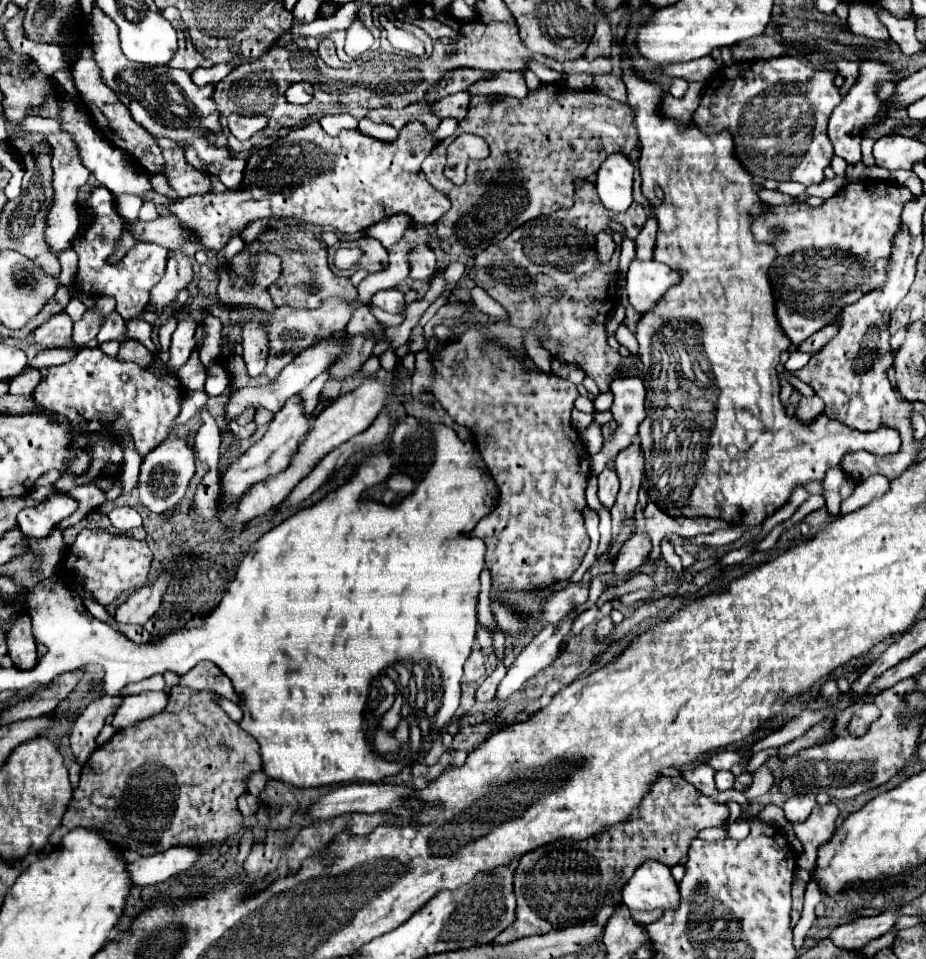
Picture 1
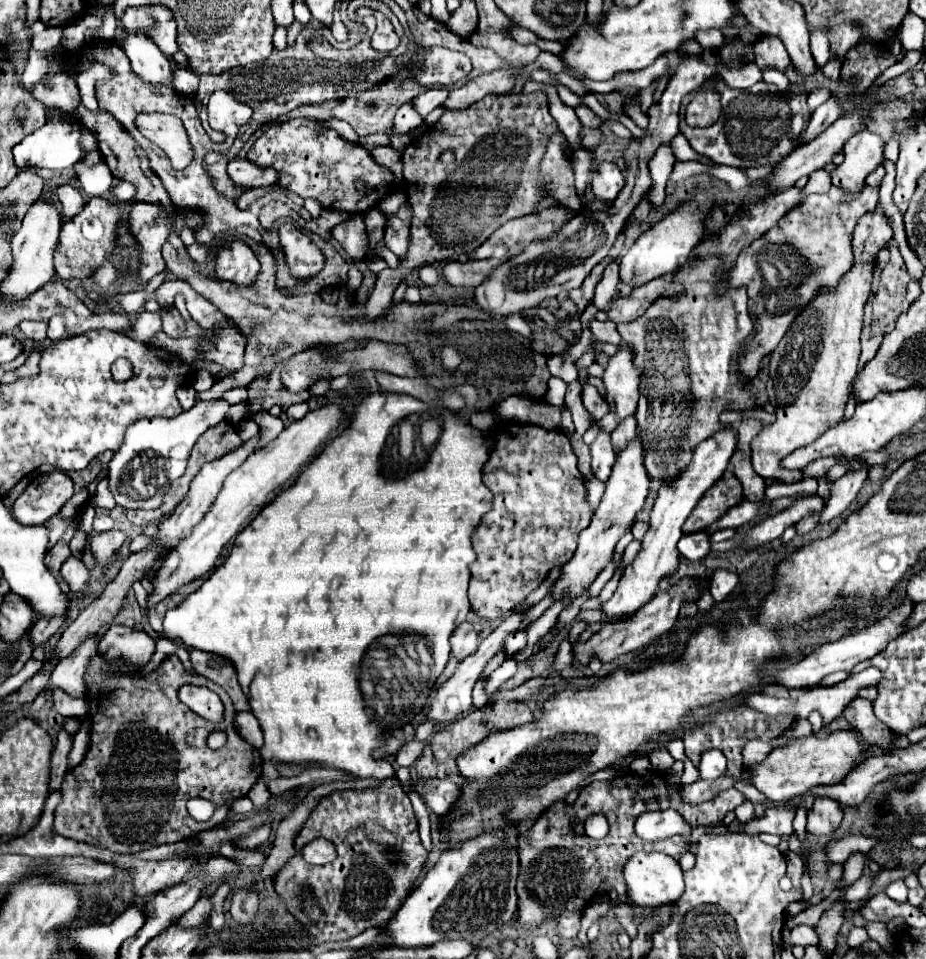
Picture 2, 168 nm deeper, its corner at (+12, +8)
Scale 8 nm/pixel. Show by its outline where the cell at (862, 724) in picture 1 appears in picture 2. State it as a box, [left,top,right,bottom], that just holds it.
[843,698,893,752]

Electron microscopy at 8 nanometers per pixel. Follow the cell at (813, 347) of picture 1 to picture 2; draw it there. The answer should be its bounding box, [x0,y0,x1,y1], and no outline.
[751,208,893,484]

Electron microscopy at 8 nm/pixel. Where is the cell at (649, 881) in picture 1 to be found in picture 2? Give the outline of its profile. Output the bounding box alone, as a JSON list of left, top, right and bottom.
[625,852,683,908]

